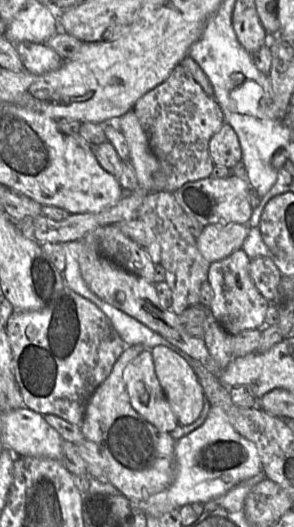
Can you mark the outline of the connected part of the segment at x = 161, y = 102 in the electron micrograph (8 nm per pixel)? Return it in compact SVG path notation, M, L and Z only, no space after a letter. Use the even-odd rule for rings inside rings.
M180 63L176 65L168 78L143 95L132 110L146 132L150 148L166 177L164 191L174 193L187 182L210 177L215 164L209 153L209 141L225 123L225 117L218 102L204 92L188 69Z

